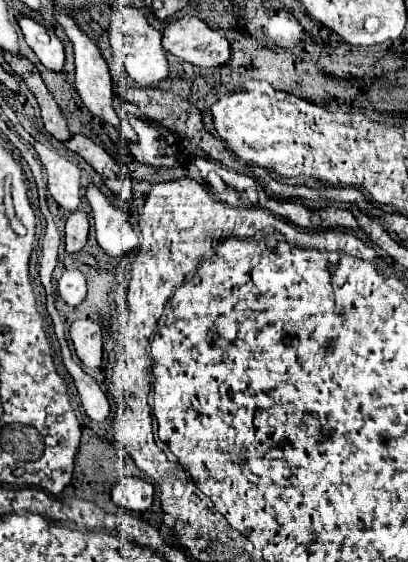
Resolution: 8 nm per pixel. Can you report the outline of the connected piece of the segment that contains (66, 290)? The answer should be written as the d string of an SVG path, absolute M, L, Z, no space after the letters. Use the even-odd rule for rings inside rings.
M69 269L59 277L59 297L69 305L79 305L87 295L87 281L79 269Z

